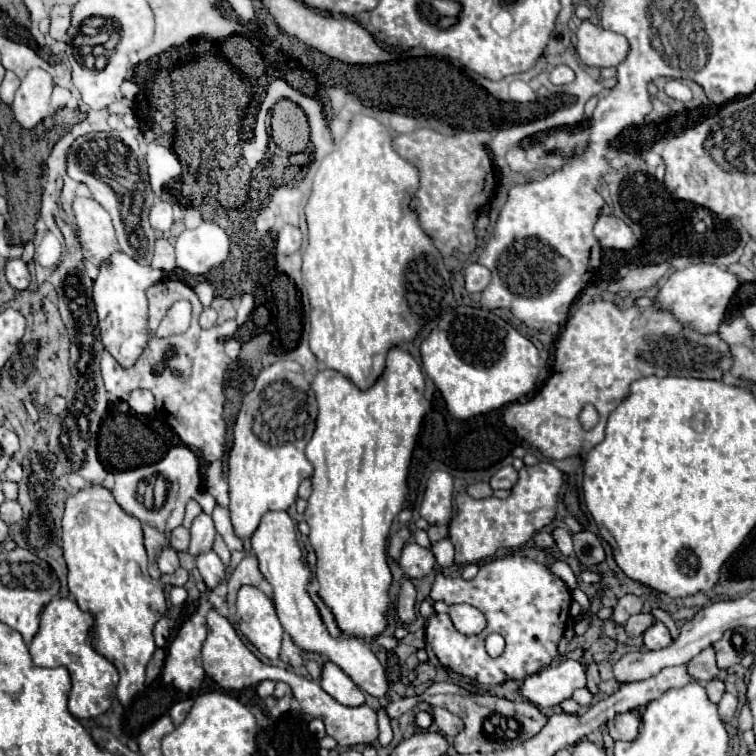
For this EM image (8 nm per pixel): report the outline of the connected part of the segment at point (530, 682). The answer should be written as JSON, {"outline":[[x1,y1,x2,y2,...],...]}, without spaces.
{"outline":[[562,659,520,683,518,693,538,707,556,707,586,685,586,673,580,661]]}

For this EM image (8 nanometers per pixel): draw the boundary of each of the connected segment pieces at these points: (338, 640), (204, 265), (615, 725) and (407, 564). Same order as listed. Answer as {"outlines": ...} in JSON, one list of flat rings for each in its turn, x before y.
{"outlines":[[[268,511,258,529,254,531,252,539,252,551,258,557,260,571,264,579,272,585,272,603,276,607,278,619,284,627,284,631,292,637,296,647,300,647,306,653,318,653,326,661,336,663,362,691,374,695,374,697,384,697,388,691,388,681,384,677,384,667,376,659,376,655,370,651,368,643,358,639,358,637,332,637,320,617,318,607,308,595,308,585,312,579,312,571,308,565,302,561,302,549,296,539,296,527,294,521,286,511]],[[212,221,182,231,176,241,176,265,190,275,204,275,228,257,230,241,226,231]],[[620,713,616,715,610,725,608,725,608,733,614,741,634,741,638,735,638,717,632,713]],[[410,541,402,549,398,565,410,579,422,579,434,569,434,555,430,549,424,549,418,543]]]}

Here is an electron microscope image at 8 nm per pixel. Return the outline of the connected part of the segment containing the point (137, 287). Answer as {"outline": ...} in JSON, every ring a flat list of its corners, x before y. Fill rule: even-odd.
{"outline":[[116,251,116,255,112,255,112,259,108,259,104,267,100,267,100,273,94,281,92,297,94,297,94,305,100,321,102,343,122,367,134,365,134,361,138,359,140,351,148,341,146,291,162,277,164,273,160,269,142,267,122,251]]}

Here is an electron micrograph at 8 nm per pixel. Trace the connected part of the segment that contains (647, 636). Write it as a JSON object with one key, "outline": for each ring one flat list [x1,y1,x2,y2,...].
{"outline":[[656,621,650,629,644,631,644,647,650,649,650,651,664,649,664,647,668,647,672,641,674,641,674,639,672,639,670,631,668,631,666,625,660,623,660,621]]}

